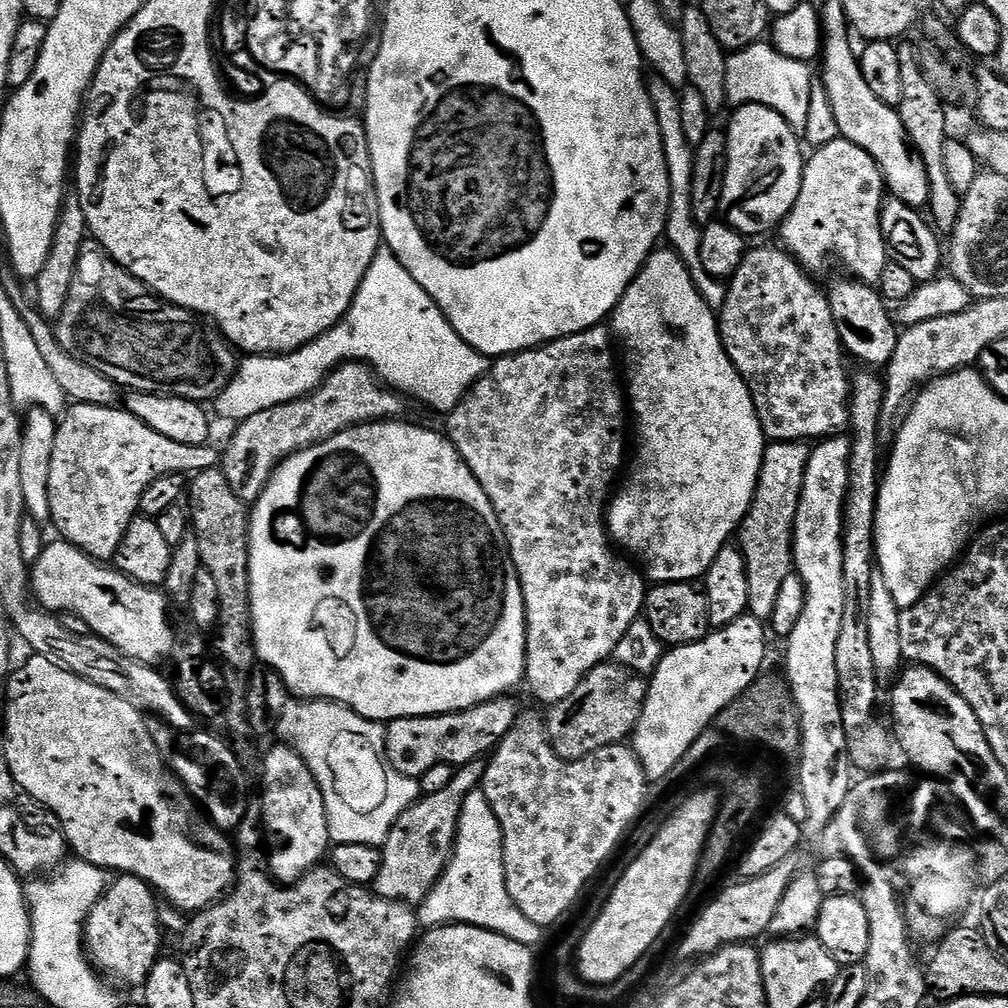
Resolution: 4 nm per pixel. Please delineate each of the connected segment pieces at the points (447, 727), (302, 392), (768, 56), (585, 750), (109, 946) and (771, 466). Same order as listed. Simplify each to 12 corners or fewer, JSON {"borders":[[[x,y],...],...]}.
{"borders":[[[507,695],[384,729],[398,774],[487,757],[510,734]],[[384,246],[340,323],[245,355],[231,422],[304,399],[341,364],[441,414],[490,367]],[[769,41],[731,53],[731,105],[760,104],[803,137],[814,77]],[[599,664],[546,712],[564,760],[625,743],[648,680]],[[120,874],[88,915],[92,967],[139,989],[161,959],[157,893]],[[765,447],[738,529],[748,612],[771,621],[793,575],[792,531],[812,448]]]}

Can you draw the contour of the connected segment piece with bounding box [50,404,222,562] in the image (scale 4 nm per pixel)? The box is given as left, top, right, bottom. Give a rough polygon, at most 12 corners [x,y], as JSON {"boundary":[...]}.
{"boundary":[[72,404],[50,458],[51,527],[112,562],[146,486],[220,468],[127,407]]}

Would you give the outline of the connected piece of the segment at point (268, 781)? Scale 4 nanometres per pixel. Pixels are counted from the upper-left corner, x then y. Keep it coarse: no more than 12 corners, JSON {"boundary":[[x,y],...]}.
{"boundary":[[289,744],[263,753],[272,874],[296,884],[329,855],[322,790]]}

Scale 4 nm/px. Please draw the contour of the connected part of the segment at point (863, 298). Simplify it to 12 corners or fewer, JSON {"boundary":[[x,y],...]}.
{"boundary":[[859,278],[828,296],[840,343],[872,370],[892,361],[889,305]]}

